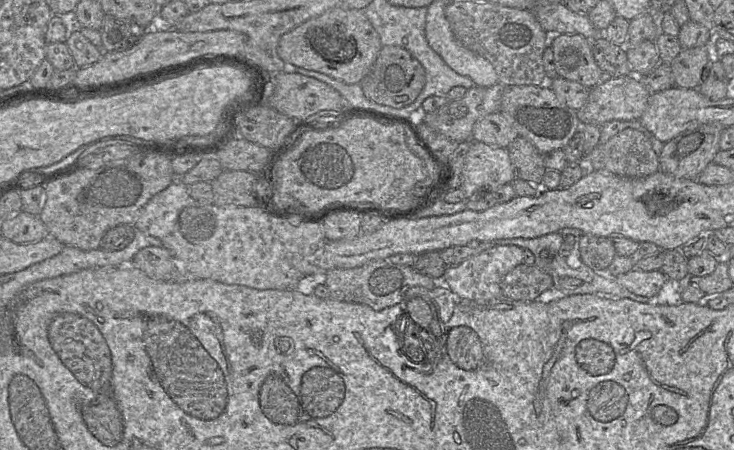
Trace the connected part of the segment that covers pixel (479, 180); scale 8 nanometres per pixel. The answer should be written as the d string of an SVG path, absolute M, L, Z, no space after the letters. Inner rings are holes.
M473 142L466 154L460 189L465 199L487 194L515 179L513 165L507 148L493 147L483 142Z

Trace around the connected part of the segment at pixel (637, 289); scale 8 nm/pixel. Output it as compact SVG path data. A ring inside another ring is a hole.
M632 269L615 279L631 293L645 297L657 295L667 281L666 275L660 270L643 271L638 269Z

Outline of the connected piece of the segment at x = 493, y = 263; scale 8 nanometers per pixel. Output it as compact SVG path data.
M499 245L473 255L444 272L445 285L458 297L473 301L490 301L502 295L501 281L513 268L523 263L524 252L515 245Z

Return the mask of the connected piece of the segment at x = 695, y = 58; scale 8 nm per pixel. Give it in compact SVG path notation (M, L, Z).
M707 46L682 49L670 63L674 86L698 89L704 70L709 65Z

